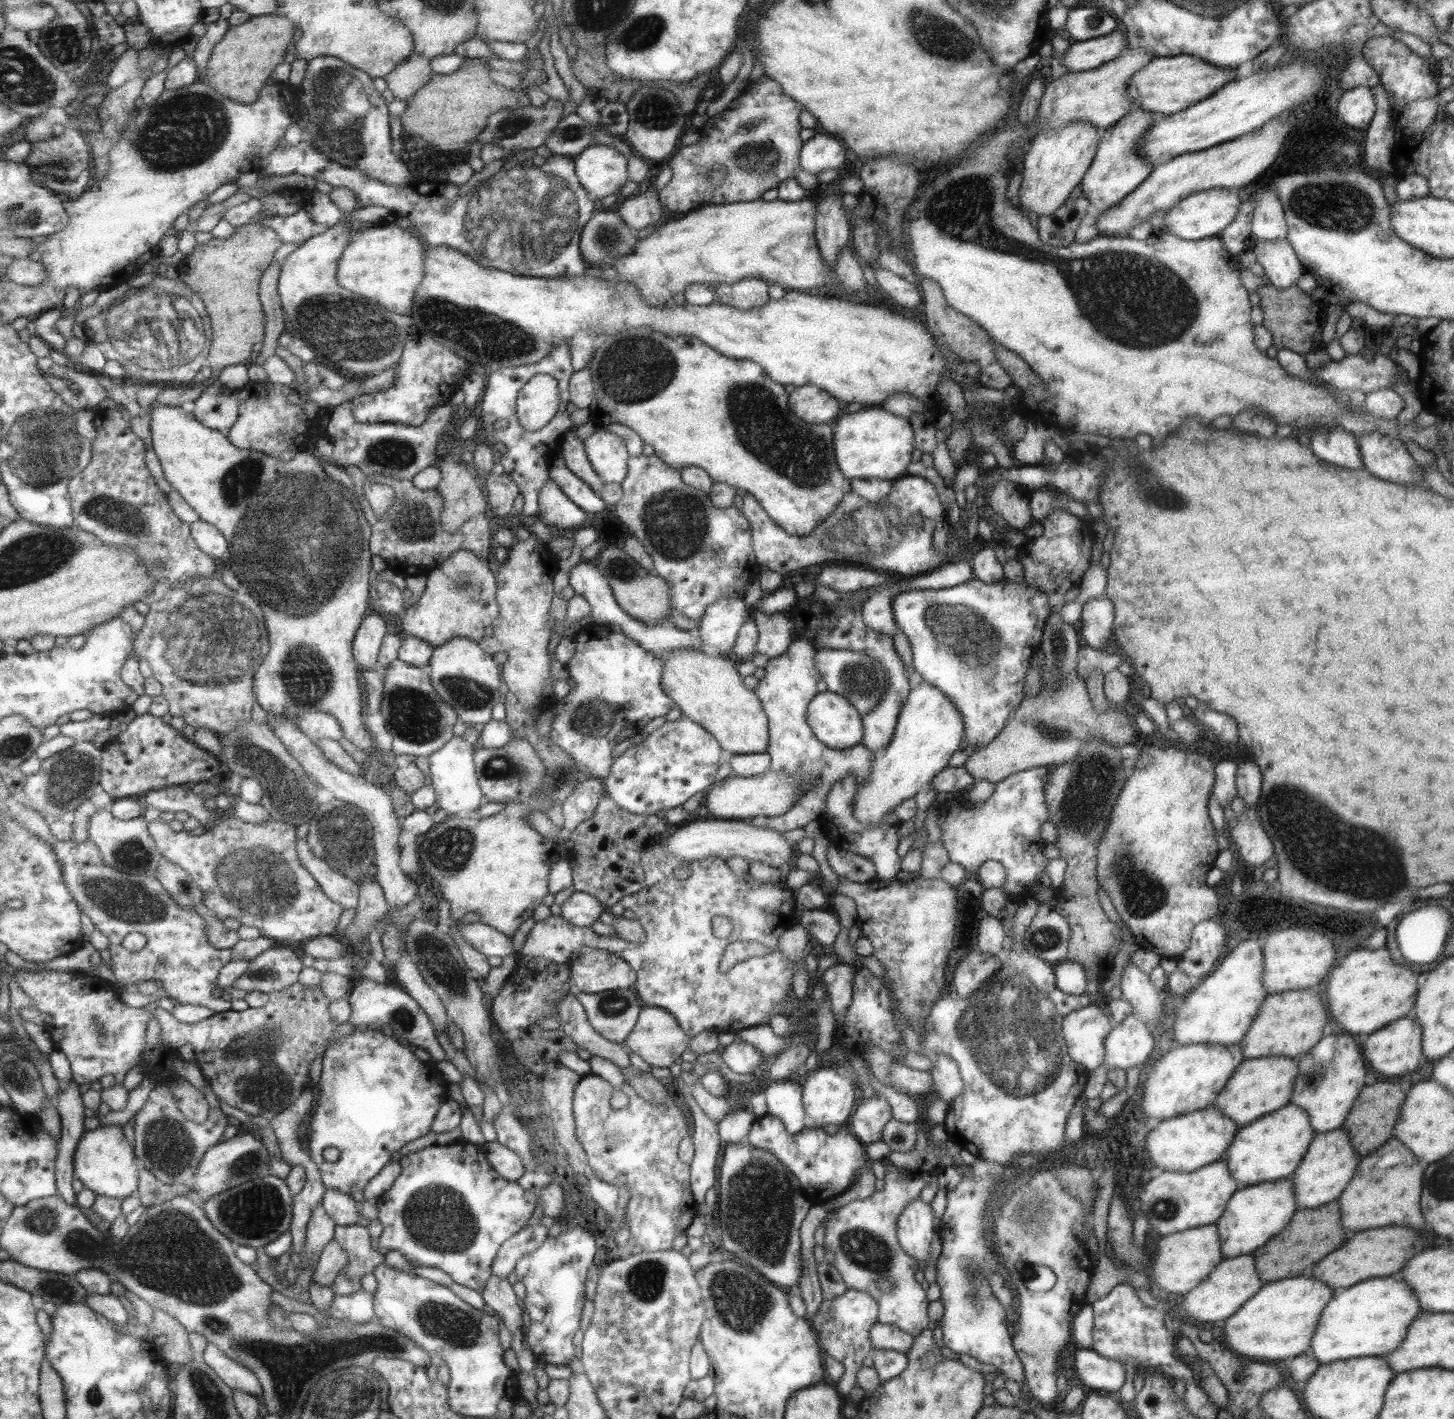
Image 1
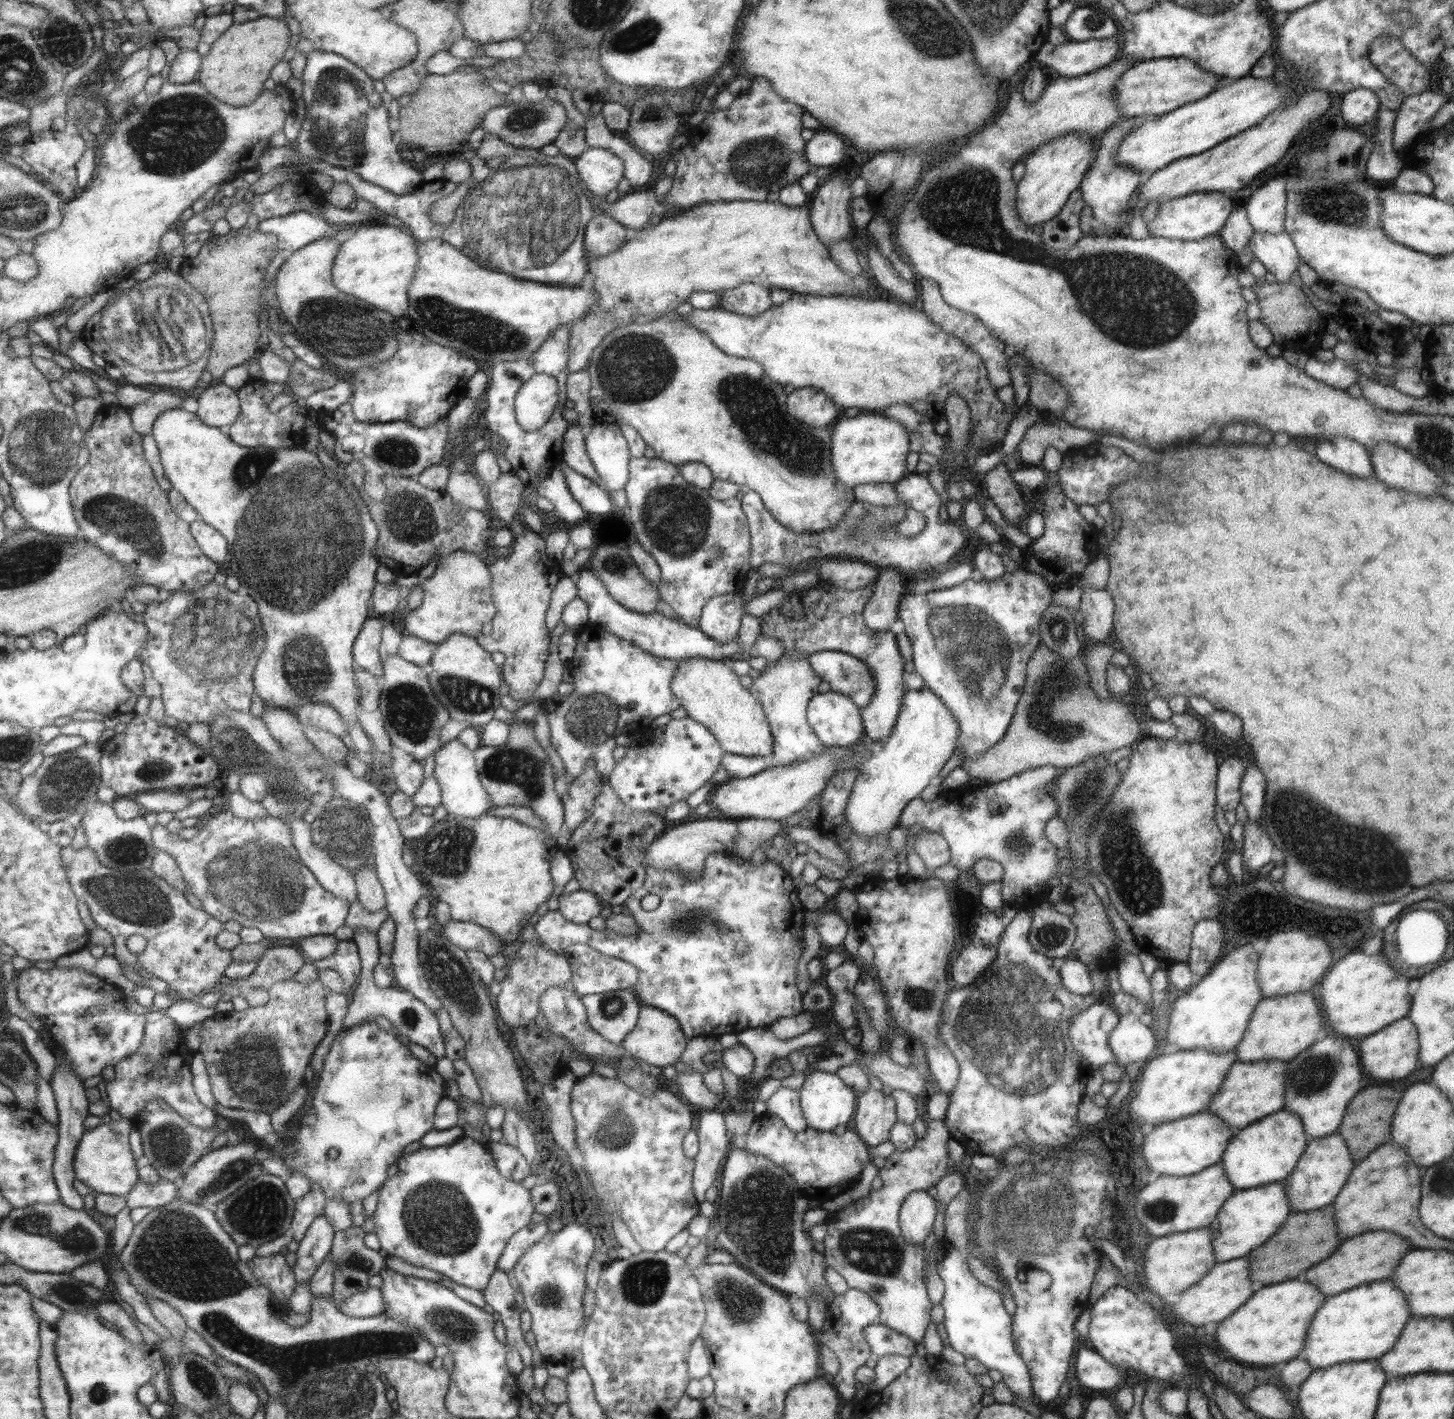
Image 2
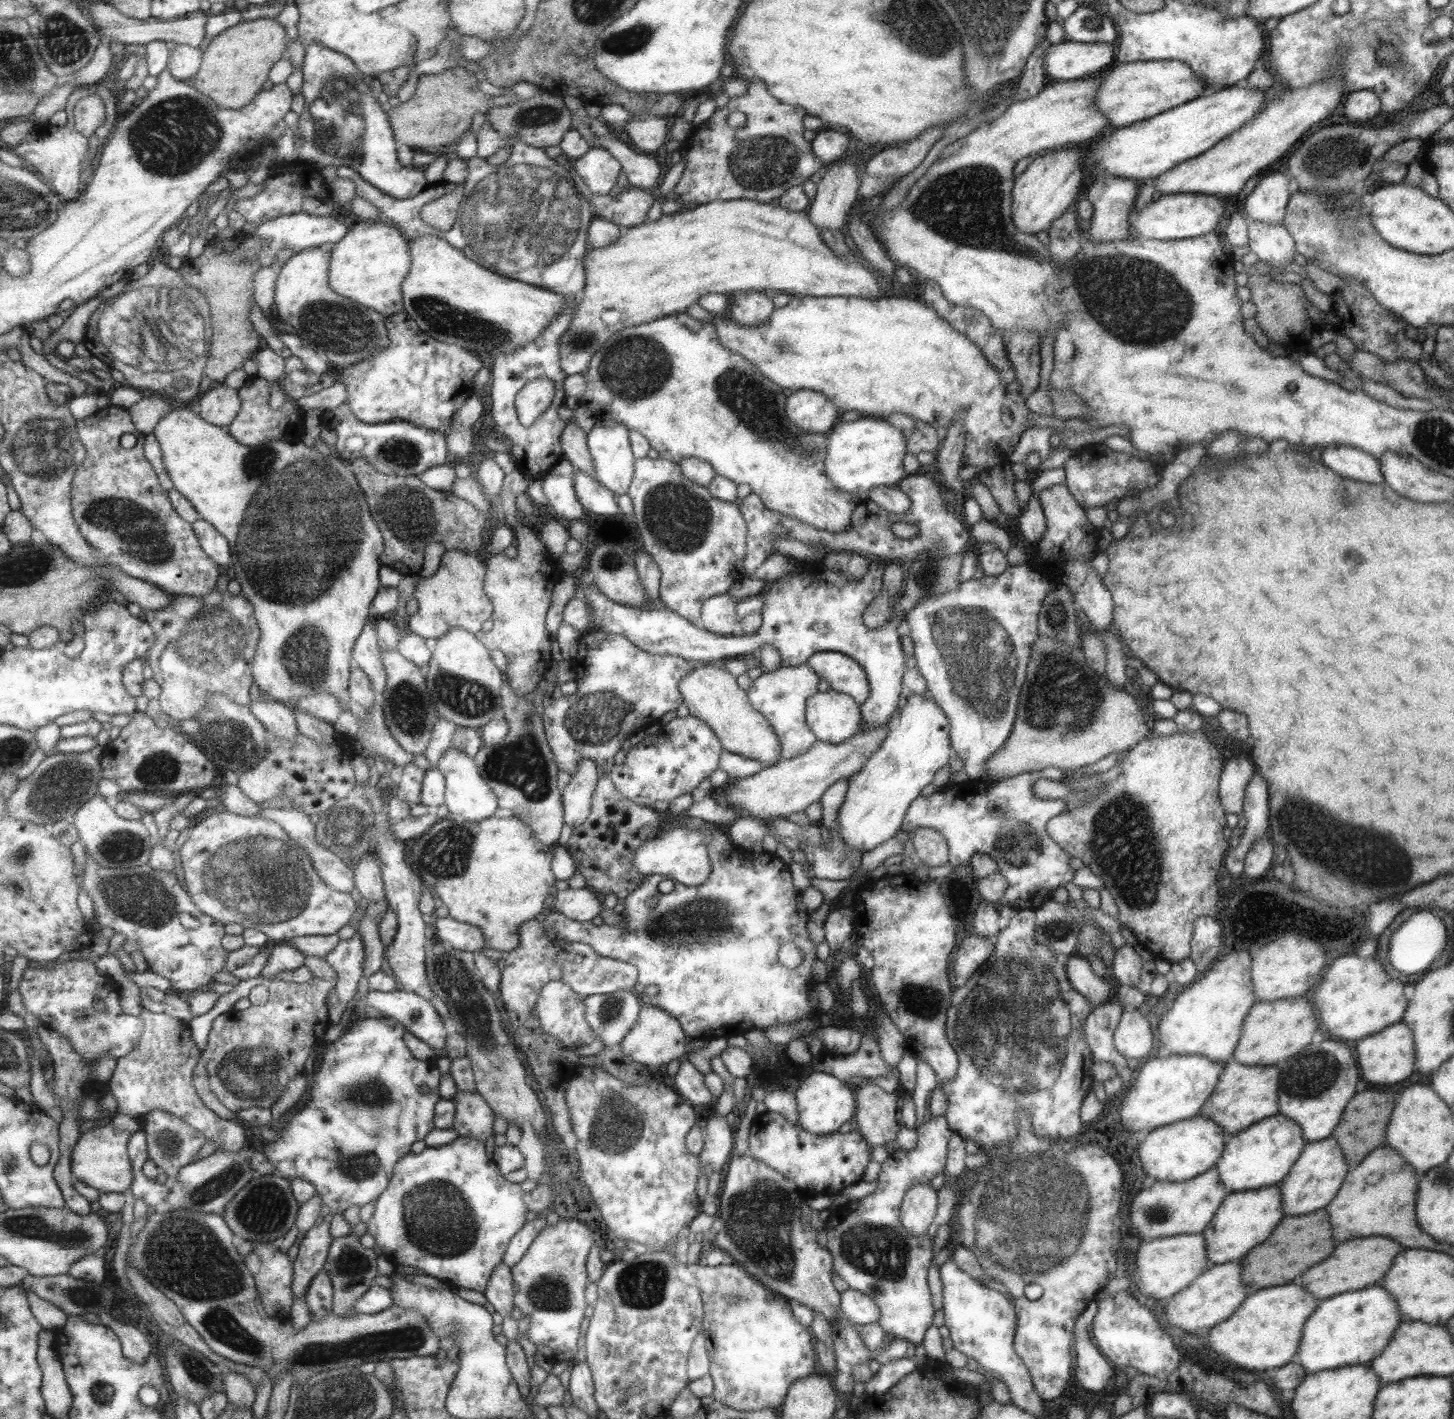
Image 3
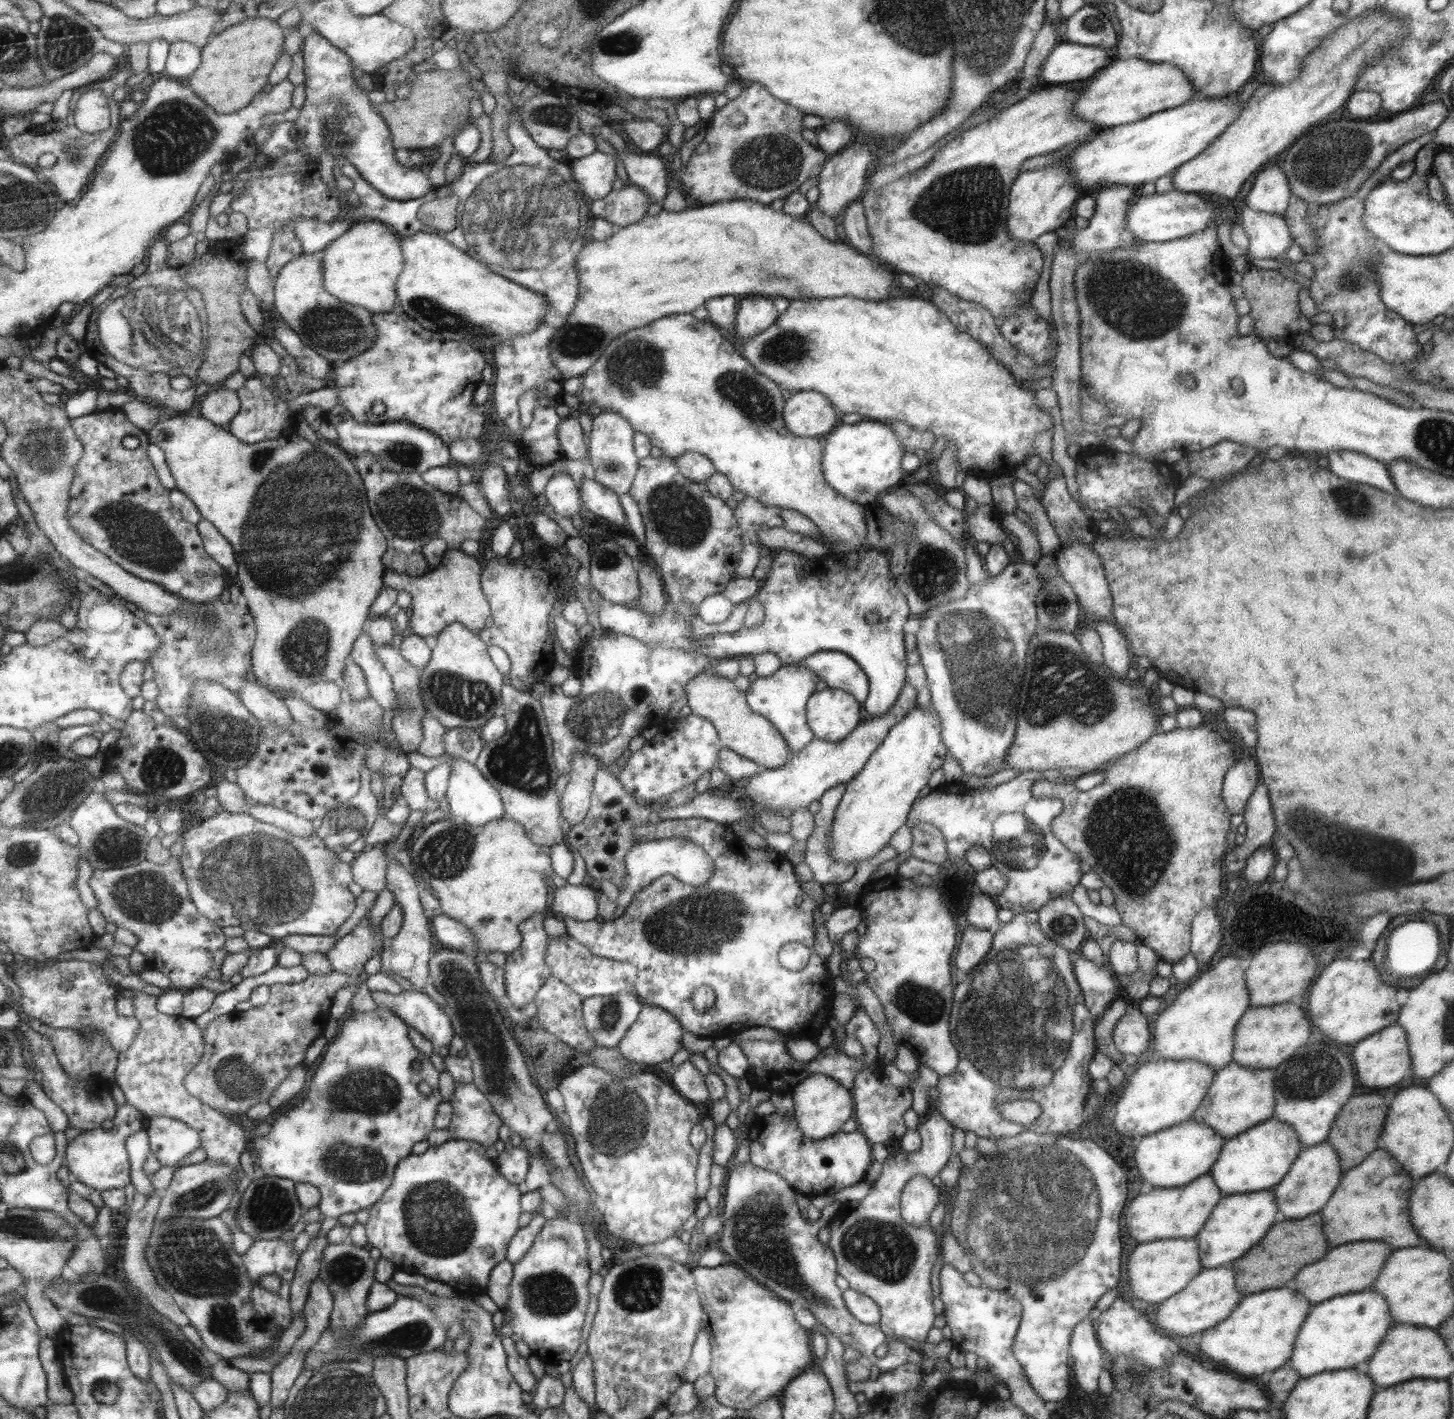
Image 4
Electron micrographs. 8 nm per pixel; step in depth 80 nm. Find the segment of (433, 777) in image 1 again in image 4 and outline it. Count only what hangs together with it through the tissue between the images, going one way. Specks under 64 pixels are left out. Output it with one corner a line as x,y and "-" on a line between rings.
451,756
446,763
450,768
445,796
449,804
448,816
463,823
477,826
484,826
490,820
501,819
503,805
499,793
477,770
477,767
458,756

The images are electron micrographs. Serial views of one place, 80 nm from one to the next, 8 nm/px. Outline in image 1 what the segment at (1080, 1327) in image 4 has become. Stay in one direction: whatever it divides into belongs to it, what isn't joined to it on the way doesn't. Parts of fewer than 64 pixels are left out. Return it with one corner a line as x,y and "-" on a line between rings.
1082,1346
1074,1352
1073,1372
1075,1381
1105,1394
1117,1393
1125,1380
1124,1365
1120,1360
1101,1356

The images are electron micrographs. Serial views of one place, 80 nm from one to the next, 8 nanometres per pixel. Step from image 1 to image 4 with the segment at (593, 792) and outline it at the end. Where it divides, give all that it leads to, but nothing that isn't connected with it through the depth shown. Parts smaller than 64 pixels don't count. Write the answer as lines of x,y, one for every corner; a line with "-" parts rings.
579,752
571,759
569,779
561,793
560,813
570,826
586,815
592,795
593,779
601,765
592,754

